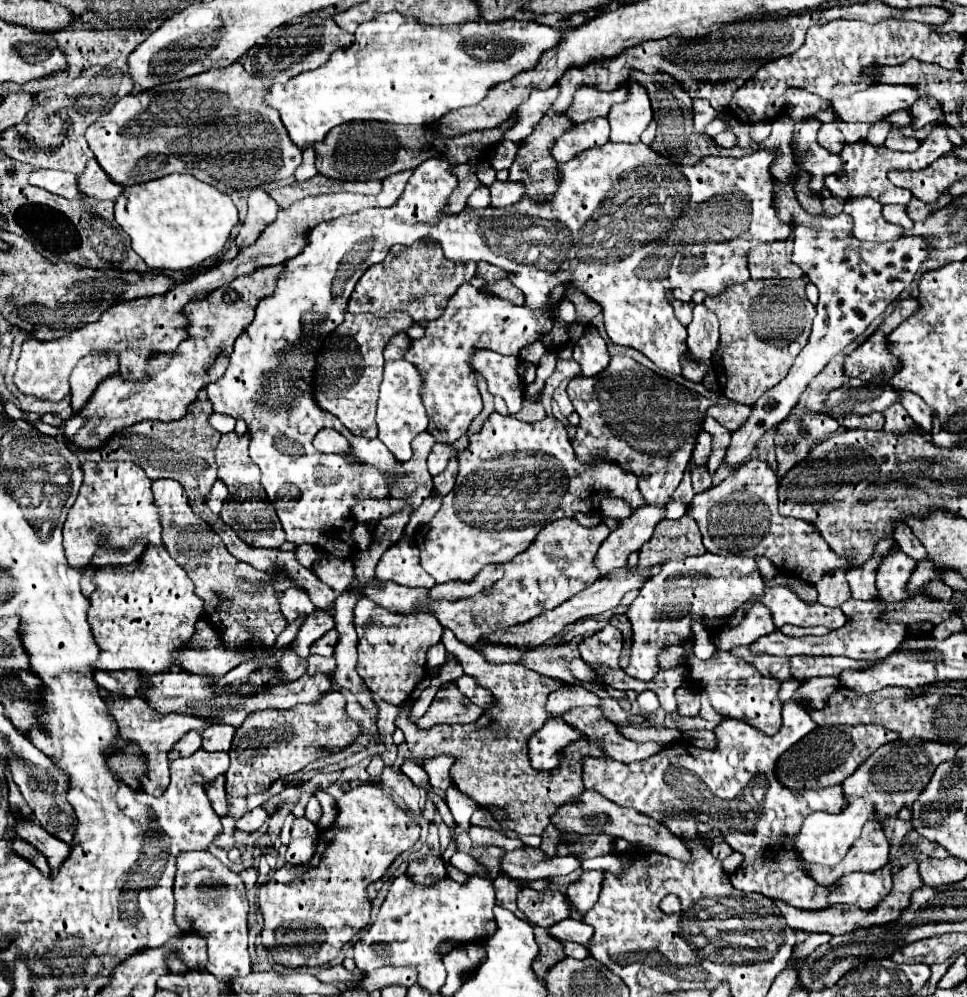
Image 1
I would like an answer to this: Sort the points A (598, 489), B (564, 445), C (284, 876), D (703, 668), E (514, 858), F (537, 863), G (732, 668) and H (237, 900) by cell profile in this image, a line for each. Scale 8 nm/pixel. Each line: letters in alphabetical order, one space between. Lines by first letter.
A B
C
D G
E F
H

